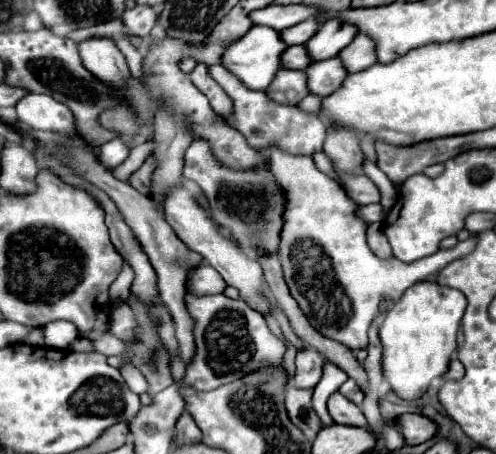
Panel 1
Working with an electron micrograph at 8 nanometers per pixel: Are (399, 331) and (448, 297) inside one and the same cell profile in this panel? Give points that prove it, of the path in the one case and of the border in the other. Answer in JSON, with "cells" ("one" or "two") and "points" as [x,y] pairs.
{"cells":"one","points":[[428,325]]}

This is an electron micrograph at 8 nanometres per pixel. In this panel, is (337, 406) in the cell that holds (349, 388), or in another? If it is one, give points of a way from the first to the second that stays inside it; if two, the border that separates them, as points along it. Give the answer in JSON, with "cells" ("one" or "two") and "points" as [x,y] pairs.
{"cells":"two","points":[[338,391],[348,400],[361,407]]}

